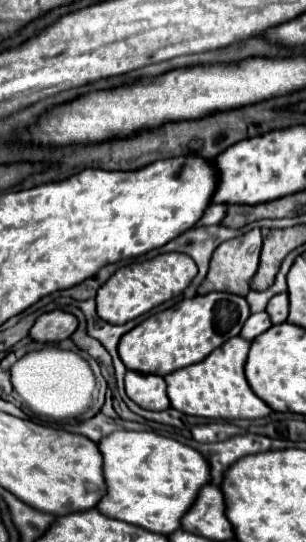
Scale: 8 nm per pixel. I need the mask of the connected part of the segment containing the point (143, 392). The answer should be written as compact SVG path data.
M136 371L126 373L126 395L148 411L164 411L170 407L170 399L166 395L166 383L160 375L142 375Z

